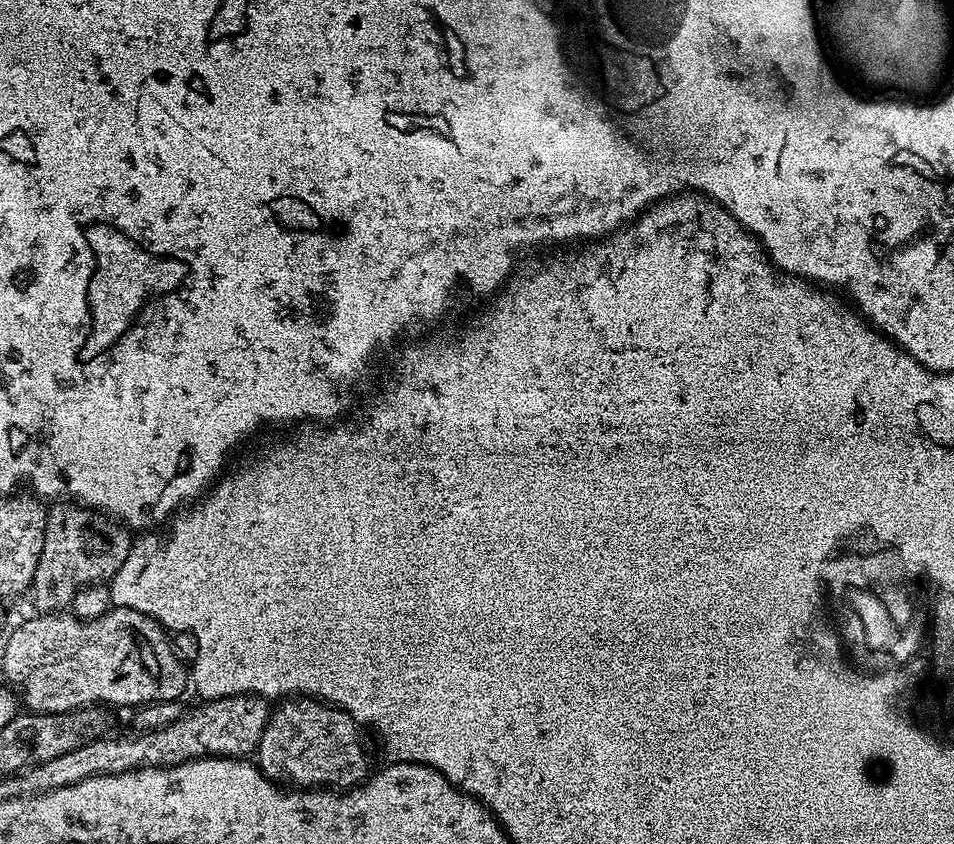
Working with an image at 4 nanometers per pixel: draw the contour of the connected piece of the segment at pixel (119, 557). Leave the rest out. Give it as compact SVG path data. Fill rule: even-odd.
M75 502L53 504L56 505L48 508L42 558L38 558L38 570L34 570L30 589L37 613L59 613L71 605L75 595L83 588L111 581L132 549L133 537L127 527Z

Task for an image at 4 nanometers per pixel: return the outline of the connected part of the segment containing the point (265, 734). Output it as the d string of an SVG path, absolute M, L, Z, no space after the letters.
M288 698L277 704L280 705L278 705L277 708L275 705L275 707L271 709L268 725L266 726L266 730L262 730L260 744L257 746L254 753L260 771L263 772L268 779L277 782L285 782L284 780L289 780L289 782L292 783L289 785L299 786L304 790L347 790L349 788L355 788L357 784L362 784L365 780L369 779L370 767L368 768L368 756L364 753L363 742L360 741L361 729L358 727L356 721L352 719L349 712L343 712L343 710L338 707L324 703L323 700L314 700L311 698Z

